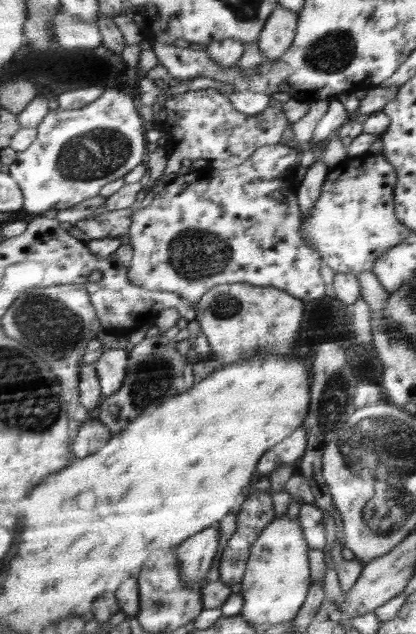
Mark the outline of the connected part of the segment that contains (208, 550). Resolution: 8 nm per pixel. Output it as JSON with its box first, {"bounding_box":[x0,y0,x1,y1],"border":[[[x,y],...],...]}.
{"bounding_box":[175,522,220,584],"border":[[[216,522],[206,530],[192,535],[175,549],[183,567],[183,579],[186,584],[194,584],[196,580],[202,580],[204,576],[209,575],[212,561],[218,551],[218,543],[220,528]]]}

